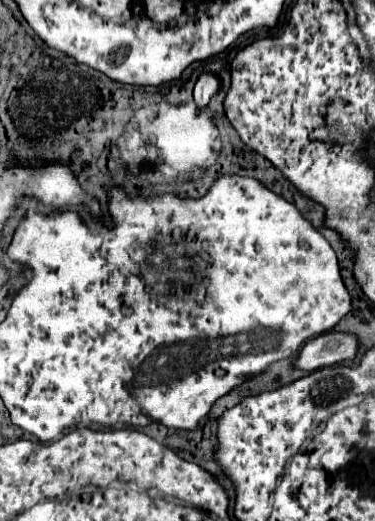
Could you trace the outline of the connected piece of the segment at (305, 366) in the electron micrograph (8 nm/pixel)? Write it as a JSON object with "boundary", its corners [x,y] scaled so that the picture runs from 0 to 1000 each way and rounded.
{"boundary":[[[867,639],[813,658],[781,704],[808,712],[840,712],[856,704],[920,697],[952,678],[952,647],[925,639]]]}

